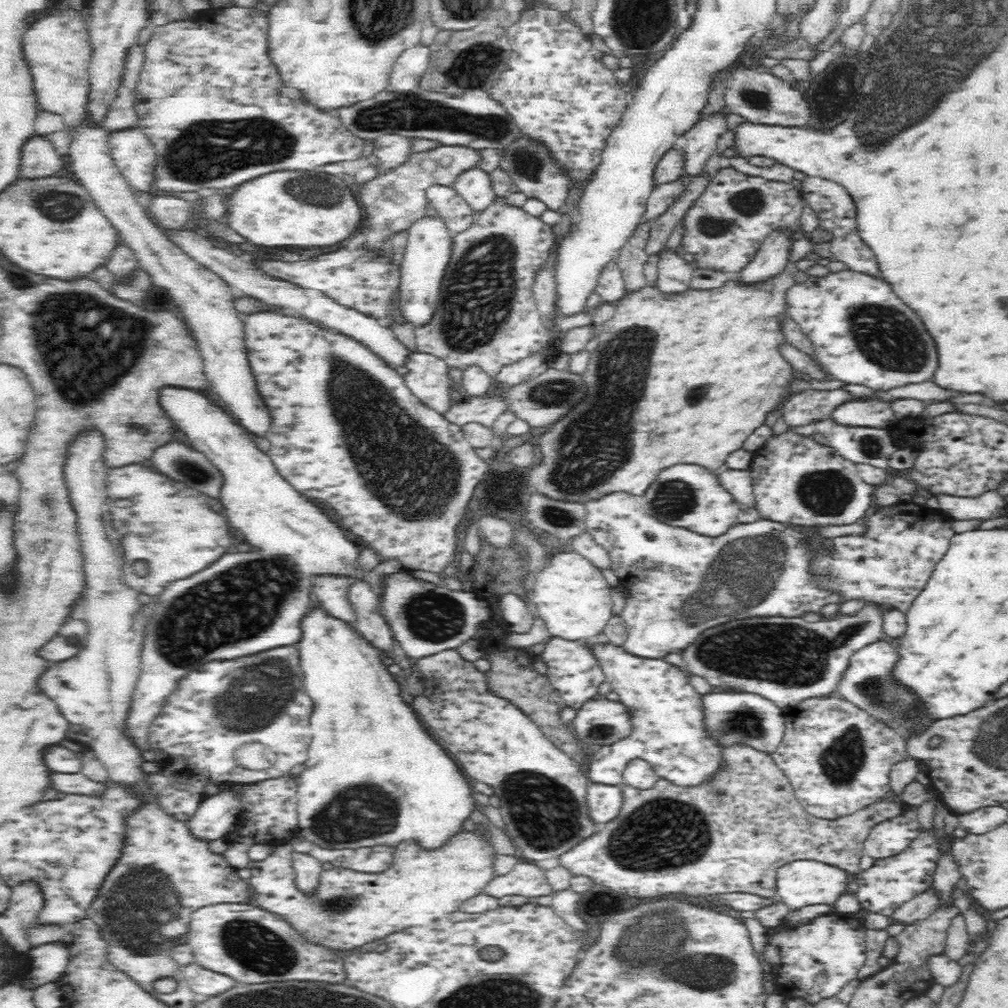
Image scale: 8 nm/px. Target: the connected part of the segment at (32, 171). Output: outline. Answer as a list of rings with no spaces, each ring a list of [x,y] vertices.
[[[34,136],[26,142],[21,152],[20,178],[43,180],[56,177],[64,168],[62,156],[44,136]]]

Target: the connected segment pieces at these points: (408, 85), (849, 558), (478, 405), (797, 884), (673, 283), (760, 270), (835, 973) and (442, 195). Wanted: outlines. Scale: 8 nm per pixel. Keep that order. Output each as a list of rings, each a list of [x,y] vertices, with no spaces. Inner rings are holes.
[[[418,46],[406,49],[394,62],[388,77],[388,86],[396,92],[405,92],[418,86],[418,81],[427,69],[428,47]]]
[[[902,499],[896,504],[873,509],[862,521],[868,525],[864,536],[830,538],[824,546],[818,544],[818,554],[812,560],[818,585],[838,591],[842,601],[862,598],[882,604],[886,609],[896,606],[905,612],[948,548],[954,534],[950,519],[941,511],[926,510]],[[828,546],[834,552],[828,552]]]
[[[469,396],[467,401],[453,402],[443,417],[455,425],[462,426],[469,422],[477,422],[482,426],[492,427],[497,418],[507,410],[505,402],[500,397]]]
[[[798,859],[787,862],[777,868],[774,891],[780,902],[784,902],[792,911],[813,904],[830,904],[836,902],[838,894],[846,891],[848,874],[838,868],[821,862]]]
[[[674,250],[663,251],[657,264],[655,289],[664,294],[678,294],[688,290],[693,268]]]
[[[778,230],[767,238],[756,254],[738,272],[735,281],[742,286],[766,282],[785,269],[792,249],[792,233]]]
[[[830,914],[813,918],[809,924],[790,927],[789,923],[770,927],[767,930],[768,946],[756,954],[770,970],[780,996],[802,998],[808,1004],[836,996],[840,989],[858,976],[864,966],[864,925],[853,914]]]
[[[432,186],[427,190],[427,200],[438,212],[437,217],[443,220],[446,230],[449,230],[452,236],[472,224],[474,212],[454,188]]]

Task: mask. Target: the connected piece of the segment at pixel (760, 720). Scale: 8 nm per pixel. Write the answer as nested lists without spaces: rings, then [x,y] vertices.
[[[748,692],[706,694],[704,708],[706,708],[706,726],[710,726],[712,734],[718,734],[722,738],[722,744],[746,742],[748,746],[754,746],[756,750],[774,754],[776,746],[782,740],[784,716],[780,708],[758,694],[748,694]]]

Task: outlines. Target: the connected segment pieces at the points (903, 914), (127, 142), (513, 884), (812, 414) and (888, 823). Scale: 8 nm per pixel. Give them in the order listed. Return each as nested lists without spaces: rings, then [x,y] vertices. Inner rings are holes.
[[[931,889],[926,890],[895,908],[889,916],[890,924],[911,925],[923,918],[928,918],[938,906],[939,900],[935,892]]]
[[[138,127],[111,134],[109,136],[109,153],[115,164],[115,168],[134,192],[156,192],[157,187],[155,186],[156,178],[154,172],[157,166],[157,156],[153,144]]]
[[[521,859],[508,874],[495,875],[482,889],[482,893],[498,899],[503,896],[530,898],[552,894],[544,870],[534,862]]]
[[[844,389],[806,390],[784,404],[781,416],[788,426],[794,428],[814,419],[826,418],[833,414],[835,406],[854,398],[856,396]]]
[[[906,808],[905,812],[878,822],[869,830],[870,838],[865,838],[866,844],[863,846],[862,854],[874,859],[894,856],[904,850],[909,842],[918,836],[921,827],[922,822],[918,822],[916,809]]]

